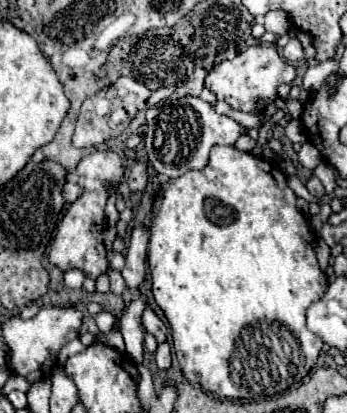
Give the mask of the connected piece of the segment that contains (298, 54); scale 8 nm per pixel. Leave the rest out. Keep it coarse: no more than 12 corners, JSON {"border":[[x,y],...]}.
{"border":[[298,39],[282,49],[284,59],[298,63],[304,59],[304,49]]}

